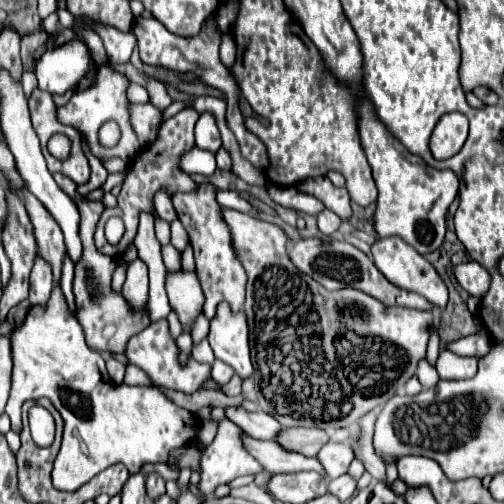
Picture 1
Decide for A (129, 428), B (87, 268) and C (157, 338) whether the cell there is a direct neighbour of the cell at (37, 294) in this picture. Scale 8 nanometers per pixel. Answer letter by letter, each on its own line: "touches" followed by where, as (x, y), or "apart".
A: touches (41, 306)
B: apart
C: apart

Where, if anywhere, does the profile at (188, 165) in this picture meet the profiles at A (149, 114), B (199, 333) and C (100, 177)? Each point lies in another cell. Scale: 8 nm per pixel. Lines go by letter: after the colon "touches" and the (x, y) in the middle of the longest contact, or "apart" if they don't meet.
A: apart
B: apart
C: apart

